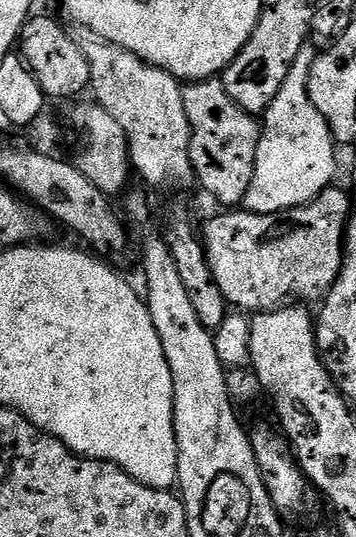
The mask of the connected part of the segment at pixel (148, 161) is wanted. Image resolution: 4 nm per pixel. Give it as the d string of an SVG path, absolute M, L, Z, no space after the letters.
M78 25L70 28L71 36L77 41L81 53L85 53L85 61L89 61L89 88L94 102L103 106L125 129L127 148L131 150L131 166L134 174L139 175L151 187L187 187L196 182L195 170L191 164L189 145L191 144L191 130L189 129L189 117L185 117L185 101L183 100L183 87L180 80L173 78L168 71L157 69L141 57L129 53L121 45L113 45L105 41L97 33L93 33L88 27Z

